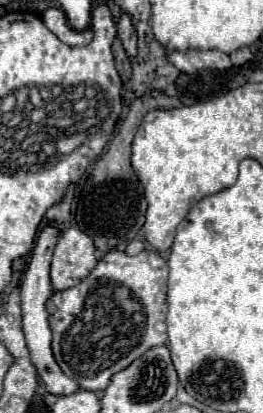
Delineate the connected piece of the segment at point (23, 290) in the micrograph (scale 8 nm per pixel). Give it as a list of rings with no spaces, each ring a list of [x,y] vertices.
[[[48,223],[36,245],[34,245],[34,251],[32,251],[32,259],[30,259],[30,265],[28,265],[28,271],[24,275],[24,281],[20,285],[20,299],[22,299],[22,329],[24,329],[24,335],[26,335],[26,347],[30,351],[30,359],[32,359],[32,365],[36,367],[38,371],[38,377],[44,381],[48,393],[52,395],[72,395],[78,391],[78,385],[66,377],[62,373],[62,369],[58,367],[54,355],[52,355],[52,331],[50,331],[50,323],[48,323],[48,311],[46,311],[46,301],[50,299],[52,295],[52,285],[50,285],[50,259],[52,259],[52,251],[54,251],[54,245],[58,241],[58,229]]]

